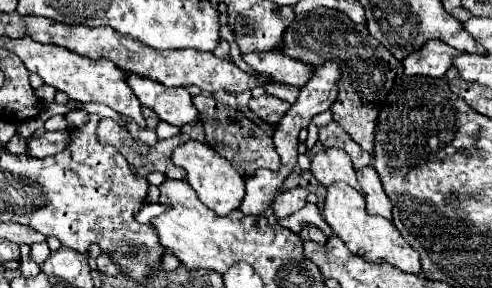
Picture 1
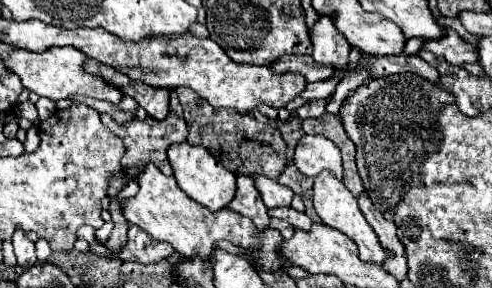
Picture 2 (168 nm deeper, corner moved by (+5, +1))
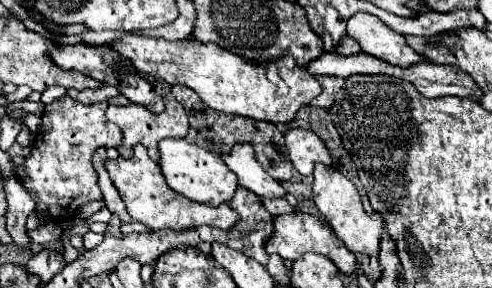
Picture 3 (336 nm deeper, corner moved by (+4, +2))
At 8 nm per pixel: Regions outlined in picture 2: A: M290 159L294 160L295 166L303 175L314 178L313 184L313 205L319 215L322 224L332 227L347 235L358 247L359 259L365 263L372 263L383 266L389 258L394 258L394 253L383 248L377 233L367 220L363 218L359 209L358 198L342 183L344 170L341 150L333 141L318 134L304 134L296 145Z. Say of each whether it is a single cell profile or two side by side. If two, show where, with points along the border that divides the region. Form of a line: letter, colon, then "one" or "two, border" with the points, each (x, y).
A: two, border (314, 178), (322, 170), (328, 170), (341, 180)

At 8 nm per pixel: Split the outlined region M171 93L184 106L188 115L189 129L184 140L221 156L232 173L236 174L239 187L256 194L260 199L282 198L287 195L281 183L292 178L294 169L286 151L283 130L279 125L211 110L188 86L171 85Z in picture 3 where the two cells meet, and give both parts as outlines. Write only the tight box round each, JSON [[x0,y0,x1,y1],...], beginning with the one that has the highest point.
[[171,85,294,183],[221,144,287,198]]

